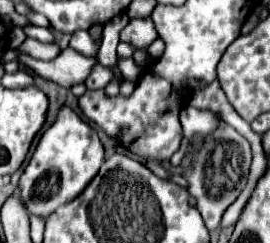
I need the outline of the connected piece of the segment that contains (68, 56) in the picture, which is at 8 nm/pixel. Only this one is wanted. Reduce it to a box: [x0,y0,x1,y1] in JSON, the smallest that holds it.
[16,47,98,89]

